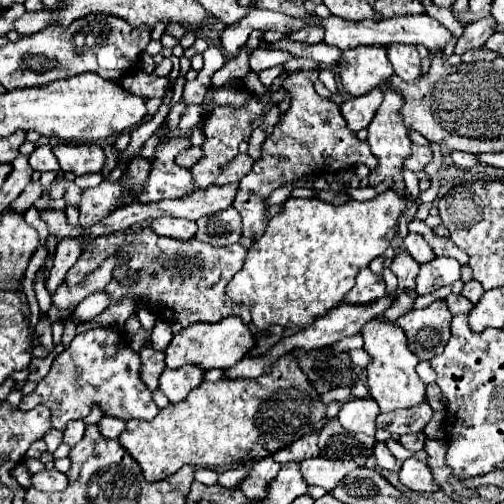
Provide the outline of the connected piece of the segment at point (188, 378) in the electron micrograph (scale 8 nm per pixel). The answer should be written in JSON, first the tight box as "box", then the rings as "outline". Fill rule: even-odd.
{"box":[158,367,204,401],"outline":[[[180,367],[178,371],[174,369],[164,369],[160,375],[158,389],[170,399],[170,401],[182,401],[194,387],[202,383],[204,371],[198,371],[198,367]]]}

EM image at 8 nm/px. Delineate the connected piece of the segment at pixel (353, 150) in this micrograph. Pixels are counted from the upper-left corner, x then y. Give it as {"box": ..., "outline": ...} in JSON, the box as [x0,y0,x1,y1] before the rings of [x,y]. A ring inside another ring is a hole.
{"box":[232,69,376,241],"outline":[[[300,69],[291,73],[283,82],[283,87],[290,93],[290,107],[286,113],[280,115],[272,135],[264,141],[262,157],[256,159],[252,171],[246,177],[242,177],[232,203],[232,207],[242,217],[242,237],[246,239],[256,241],[262,237],[268,223],[266,211],[270,207],[266,203],[266,197],[284,183],[308,177],[324,167],[328,167],[328,171],[340,171],[350,169],[358,163],[364,163],[368,167],[374,167],[376,163],[368,143],[360,141],[356,133],[346,127],[340,107],[314,91],[316,79],[318,79],[316,69],[310,71]]]}

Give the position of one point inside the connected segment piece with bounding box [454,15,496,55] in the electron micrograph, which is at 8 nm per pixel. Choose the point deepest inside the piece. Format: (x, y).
(475, 34)

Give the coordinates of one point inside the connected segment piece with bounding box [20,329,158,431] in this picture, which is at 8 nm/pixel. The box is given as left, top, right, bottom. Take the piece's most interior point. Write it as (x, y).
(99, 367)

